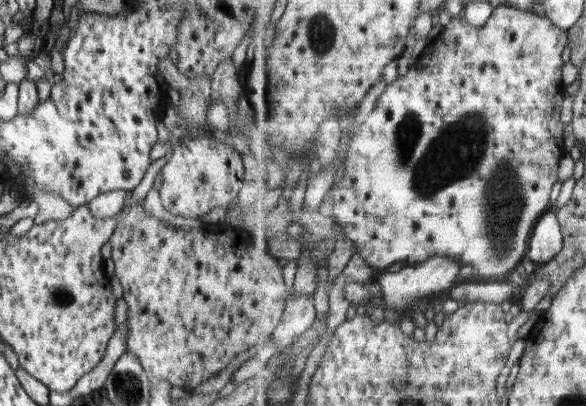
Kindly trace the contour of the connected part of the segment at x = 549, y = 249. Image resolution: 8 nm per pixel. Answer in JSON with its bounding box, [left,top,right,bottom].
[528,209,566,263]

